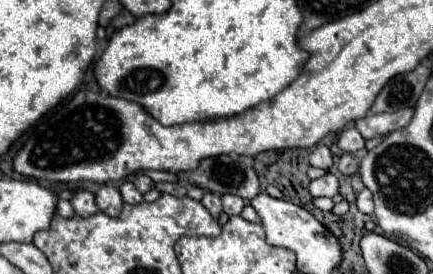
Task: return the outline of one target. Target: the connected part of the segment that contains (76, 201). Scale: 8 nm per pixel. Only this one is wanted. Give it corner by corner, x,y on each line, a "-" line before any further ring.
77,191
73,197
71,197
71,205
75,209
77,215
81,217
89,217
89,215
95,215
99,209
95,205
95,195
91,191

